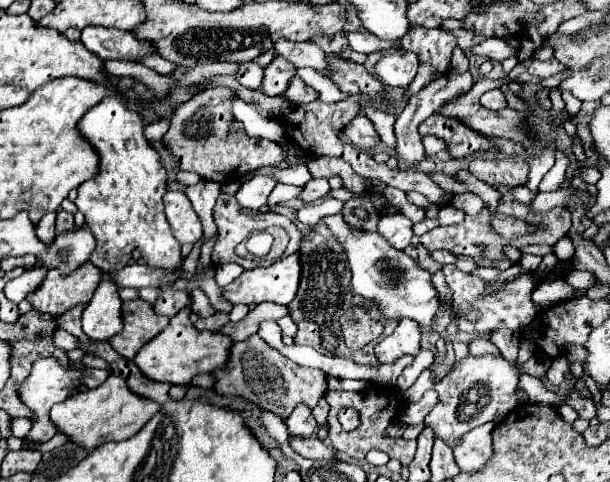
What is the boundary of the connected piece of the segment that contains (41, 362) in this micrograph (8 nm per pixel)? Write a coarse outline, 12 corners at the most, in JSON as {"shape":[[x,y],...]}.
{"shape":[[37,359],[19,387],[33,411],[25,439],[45,443],[57,433],[55,403],[81,391],[81,373],[57,359]]}

